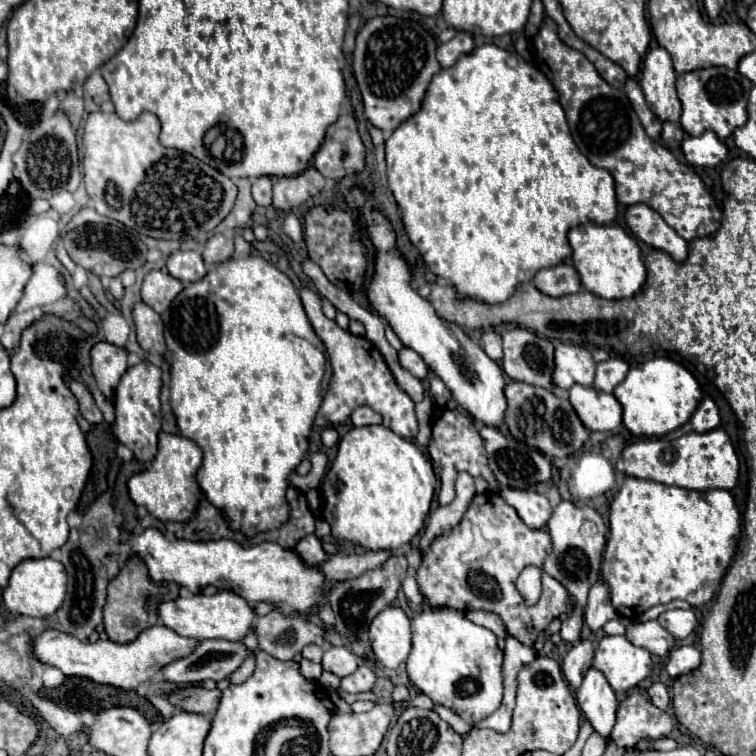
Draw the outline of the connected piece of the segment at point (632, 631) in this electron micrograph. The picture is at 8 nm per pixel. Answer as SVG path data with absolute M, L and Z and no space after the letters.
M624 620L626 626L626 636L634 646L646 648L650 654L656 656L668 656L668 652L676 646L676 638L666 632L658 620L648 620L648 622L638 622L632 624L632 620Z

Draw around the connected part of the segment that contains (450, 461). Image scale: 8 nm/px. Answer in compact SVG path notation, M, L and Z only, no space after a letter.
M446 408L442 410L432 424L432 442L428 444L428 454L432 464L436 466L440 478L440 494L438 494L438 504L450 504L455 497L455 480L458 472L468 472L472 477L482 476L489 485L489 490L494 493L500 492L500 486L488 466L488 458L486 458L486 450L484 450L484 442L478 434L478 428L474 424L474 420L462 412L458 412L456 408Z

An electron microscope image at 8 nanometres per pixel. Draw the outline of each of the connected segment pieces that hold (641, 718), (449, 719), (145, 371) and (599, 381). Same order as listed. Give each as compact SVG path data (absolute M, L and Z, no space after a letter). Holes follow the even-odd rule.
M642 694L626 696L618 706L618 720L612 730L616 746L634 748L644 738L670 736L674 724L668 712L656 708Z
M436 706L436 713L446 721L460 736L468 734L472 730L472 726L468 722L464 722L458 714L454 714L450 709L444 708L444 706Z
M140 362L140 364L128 368L128 372L122 376L122 380L116 388L116 398L114 398L116 422L112 424L112 432L124 446L128 446L134 452L136 460L140 460L140 462L152 462L158 452L158 436L162 424L160 417L161 388L162 370L148 362ZM146 382L148 382L148 390L146 390Z
M610 358L598 364L596 368L596 378L594 378L594 388L602 392L612 392L616 384L620 384L628 372L630 364L624 358Z

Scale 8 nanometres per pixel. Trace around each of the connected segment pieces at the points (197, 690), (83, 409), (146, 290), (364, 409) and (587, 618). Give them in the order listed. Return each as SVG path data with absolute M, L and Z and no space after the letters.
M188 686L182 690L176 690L170 696L170 702L176 704L180 710L194 712L194 714L208 714L214 716L218 710L222 692L216 690L204 690L202 686Z
M76 380L70 382L70 390L72 390L72 394L78 398L78 402L80 402L80 414L82 414L90 424L100 424L100 422L102 422L102 412L100 412L100 408L96 406L90 390L88 390L84 384L76 382Z
M152 270L150 274L146 274L144 284L142 284L142 302L152 306L158 314L162 314L172 300L176 298L176 294L182 290L180 280L172 278L170 274L162 272L162 270Z
M360 406L352 412L352 424L354 426L368 426L368 424L382 424L382 418L380 414L376 414L372 408L368 406Z
M598 578L588 592L588 604L584 608L584 622L594 632L594 630L600 630L608 620L616 616L618 614L610 602L610 588L602 578Z

